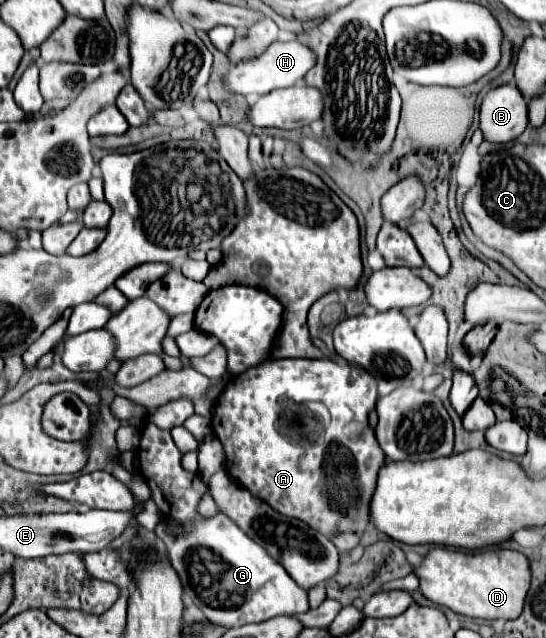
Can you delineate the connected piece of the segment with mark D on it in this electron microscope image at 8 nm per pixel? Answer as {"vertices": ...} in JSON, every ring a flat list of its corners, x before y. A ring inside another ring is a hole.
{"vertices":[[446,547,430,549,420,565,414,567,420,591,426,599,440,607,448,607,460,615,476,619,516,619,530,587,528,559,510,549,488,549,480,553,450,551]]}

